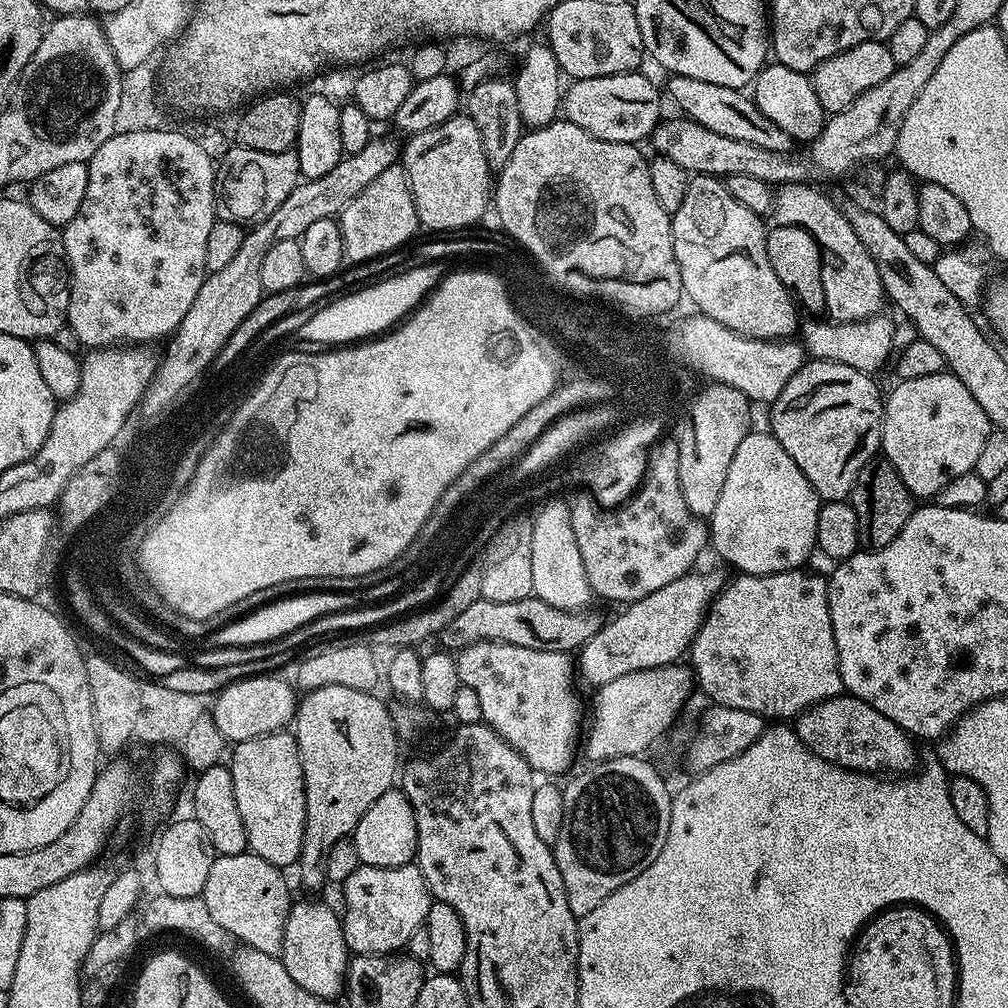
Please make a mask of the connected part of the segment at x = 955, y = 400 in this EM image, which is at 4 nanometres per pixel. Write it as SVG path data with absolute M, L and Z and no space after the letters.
M947 370L926 378L900 380L897 385L884 400L882 456L898 470L914 498L934 498L942 486L975 469L978 453L994 429L986 410L974 402L974 394Z

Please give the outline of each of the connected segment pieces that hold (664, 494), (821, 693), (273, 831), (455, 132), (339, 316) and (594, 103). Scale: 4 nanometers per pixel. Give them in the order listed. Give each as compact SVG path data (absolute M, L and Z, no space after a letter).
M659 439L648 452L648 467L643 480L627 503L611 510L605 510L596 503L591 494L571 501L570 522L574 522L574 538L578 538L578 554L582 554L582 566L586 566L586 578L593 593L604 600L624 600L631 602L670 586L678 578L693 571L696 559L710 544L710 528L701 517L696 516L686 506L682 498L682 482L678 478L680 444L677 441Z
M793 570L779 572L778 574L766 574L765 576L737 575L737 580L729 579L725 583L721 593L708 607L708 614L704 617L698 634L692 639L690 649L690 667L694 673L695 683L712 699L713 705L734 706L734 710L754 710L754 714L763 716L768 722L788 722L805 712L807 708L813 708L815 704L821 704L823 700L829 700L844 692L844 683L840 677L838 666L838 650L834 642L834 626L830 622L830 606L828 605L828 581L822 575L815 576L809 570Z
M288 730L267 732L264 736L237 743L231 752L230 767L234 778L234 802L238 802L238 814L242 814L242 826L246 826L249 849L258 858L270 862L278 869L287 869L287 864L295 865L300 859L302 834L306 822L304 775L295 735Z
M457 114L430 130L411 133L407 140L402 148L402 167L410 182L417 221L436 234L470 228L483 221L480 219L487 208L489 211L494 196L494 169L488 164L486 150L482 146L482 134L478 134L478 126L474 126L469 116Z
M445 261L424 264L362 291L339 295L317 307L314 316L299 330L309 344L315 340L337 340L341 346L381 335L407 317L431 293L447 273L446 265Z
M637 70L635 72L623 72L622 74L610 74L602 78L582 78L581 80L572 80L571 83L563 89L562 92L562 116L563 119L569 120L574 126L582 126L582 130L586 130L586 134L594 134L594 138L602 138L606 142L618 142L619 144L635 144L639 145L640 140L647 141L651 137L652 131L662 119L660 113L660 96L662 100L662 92L656 89L656 84L648 76L643 76L643 71Z

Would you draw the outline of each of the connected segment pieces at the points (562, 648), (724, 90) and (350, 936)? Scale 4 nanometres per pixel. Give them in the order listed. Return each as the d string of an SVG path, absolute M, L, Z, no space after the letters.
M534 594L522 598L518 602L490 602L481 599L469 606L448 628L440 631L438 640L448 650L459 650L477 644L483 640L493 640L514 646L526 646L530 650L546 650L547 652L575 653L583 648L602 626L602 620L592 610L567 612L558 610L546 602L542 602Z
M669 75L666 96L676 103L677 113L687 119L706 126L706 130L714 130L714 134L722 134L726 138L738 138L738 142L750 142L754 146L762 146L762 150L791 153L794 141L790 134L774 124L758 108L753 97L741 89L730 86L717 86L715 82L702 82L702 78L686 78L685 76Z
M415 863L397 868L363 865L344 881L342 891L345 908L342 923L349 953L361 956L399 953L410 934L424 927L430 893Z

